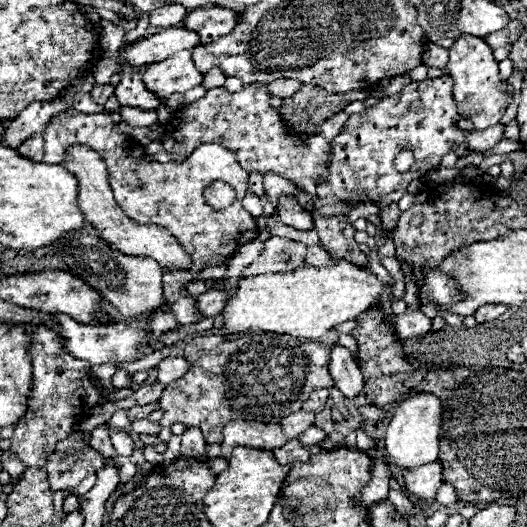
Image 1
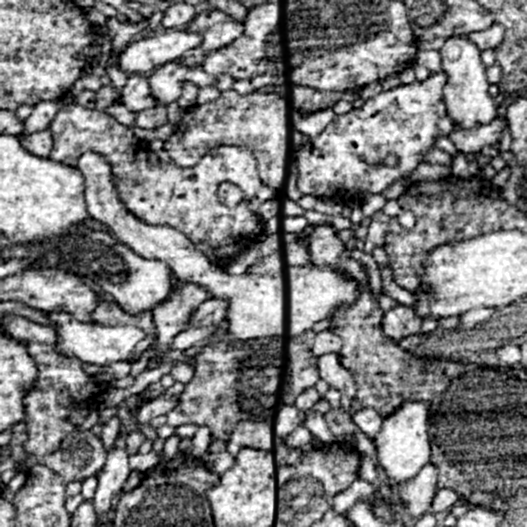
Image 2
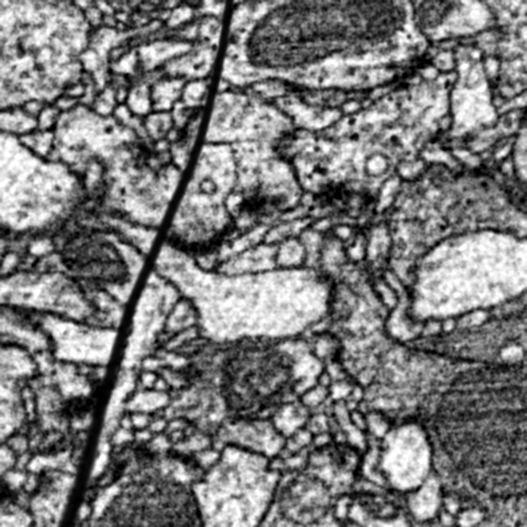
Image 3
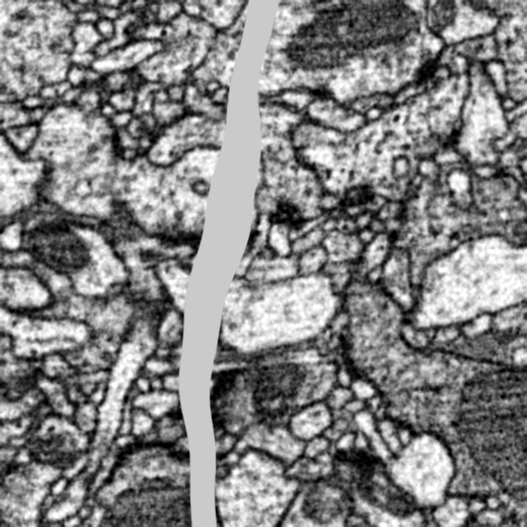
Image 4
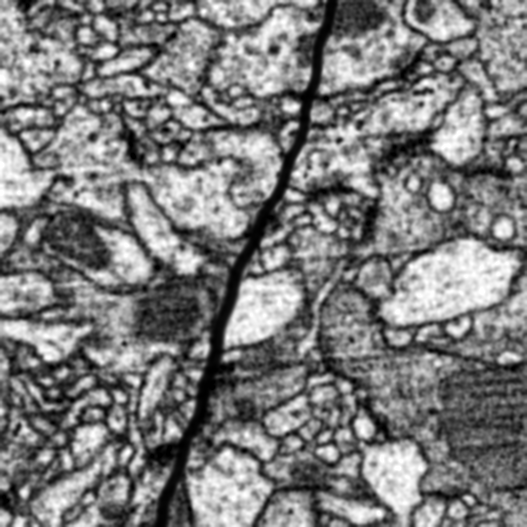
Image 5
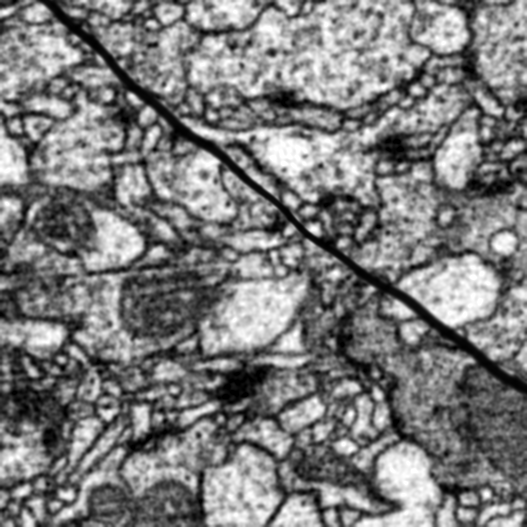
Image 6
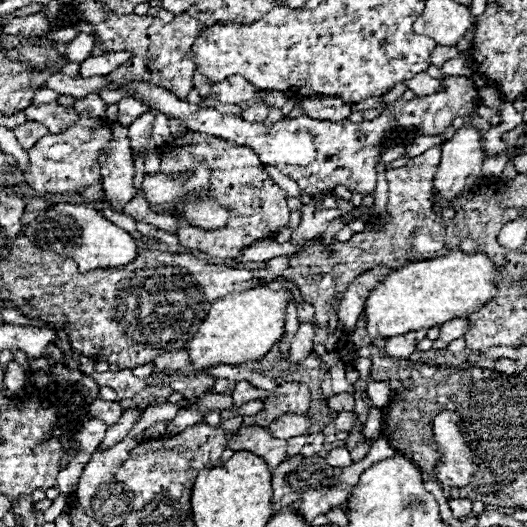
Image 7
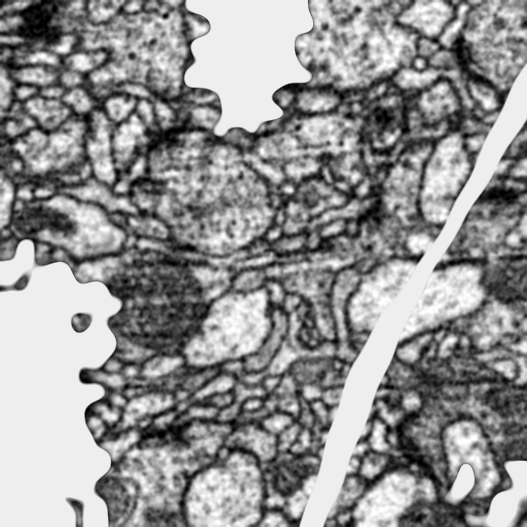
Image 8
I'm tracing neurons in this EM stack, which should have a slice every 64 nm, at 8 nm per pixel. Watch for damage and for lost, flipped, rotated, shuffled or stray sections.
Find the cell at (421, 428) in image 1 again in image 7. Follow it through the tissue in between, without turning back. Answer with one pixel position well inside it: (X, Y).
(389, 511)

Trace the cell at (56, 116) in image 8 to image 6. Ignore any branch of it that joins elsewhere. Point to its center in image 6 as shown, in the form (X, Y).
(59, 108)

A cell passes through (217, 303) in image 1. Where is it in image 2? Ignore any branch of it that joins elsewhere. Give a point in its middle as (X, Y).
(213, 313)

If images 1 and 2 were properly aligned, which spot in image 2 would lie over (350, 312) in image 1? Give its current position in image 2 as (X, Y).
(337, 311)

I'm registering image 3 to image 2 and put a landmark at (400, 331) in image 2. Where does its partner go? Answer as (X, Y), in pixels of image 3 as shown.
(406, 331)

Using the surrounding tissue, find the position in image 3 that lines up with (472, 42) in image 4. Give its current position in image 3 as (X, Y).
(464, 41)

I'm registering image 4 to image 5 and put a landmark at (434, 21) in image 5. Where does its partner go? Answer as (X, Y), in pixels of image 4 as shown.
(451, 25)

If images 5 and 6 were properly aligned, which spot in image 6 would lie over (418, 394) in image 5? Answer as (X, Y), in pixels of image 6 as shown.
(434, 385)

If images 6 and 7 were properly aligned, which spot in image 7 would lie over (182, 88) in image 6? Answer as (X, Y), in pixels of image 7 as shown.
(190, 78)

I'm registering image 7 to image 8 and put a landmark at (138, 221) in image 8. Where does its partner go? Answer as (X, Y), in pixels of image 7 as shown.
(148, 227)

